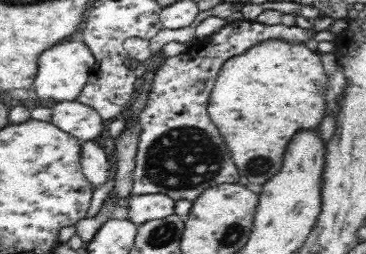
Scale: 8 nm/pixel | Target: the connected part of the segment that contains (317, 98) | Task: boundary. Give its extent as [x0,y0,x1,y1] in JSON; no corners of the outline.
[207,39,328,189]

